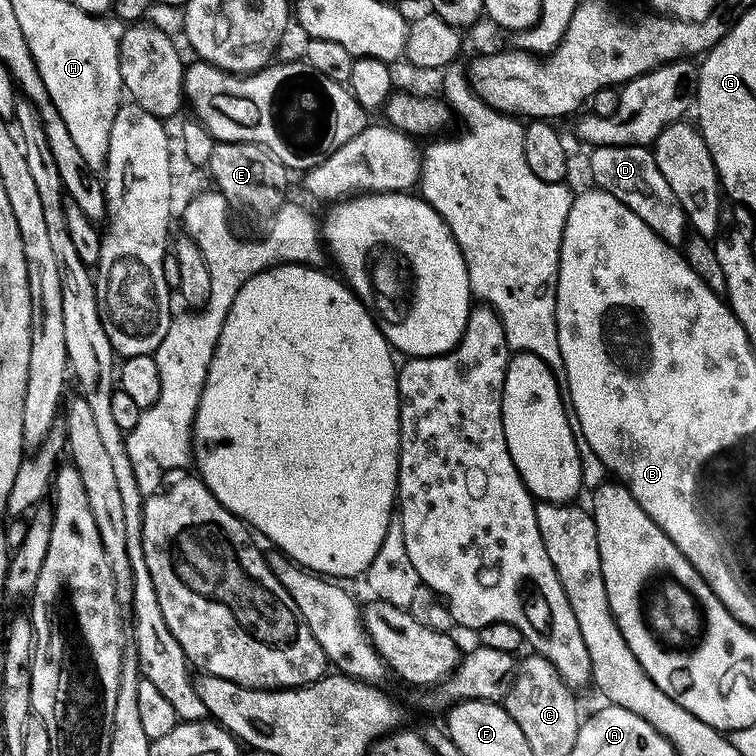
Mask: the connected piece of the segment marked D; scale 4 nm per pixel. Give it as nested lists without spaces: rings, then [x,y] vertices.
[[[601,144],[593,147],[588,156],[588,172],[592,175],[591,183],[603,192],[614,194],[618,202],[622,202],[654,234],[662,237],[666,243],[673,246],[683,245],[690,232],[690,225],[678,198],[674,198],[674,190],[670,190],[666,178],[662,178],[662,170],[658,170],[658,162],[654,158],[651,147],[643,144],[630,146],[606,146]]]

